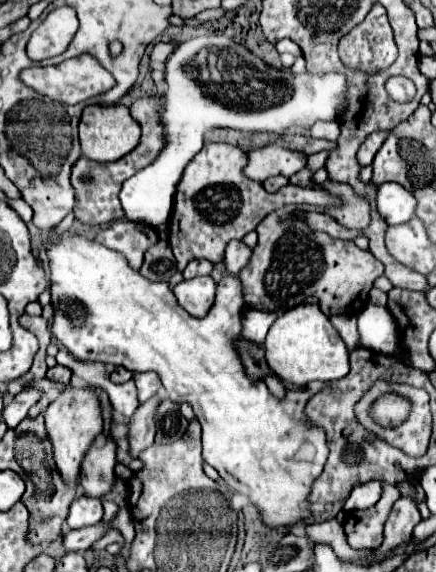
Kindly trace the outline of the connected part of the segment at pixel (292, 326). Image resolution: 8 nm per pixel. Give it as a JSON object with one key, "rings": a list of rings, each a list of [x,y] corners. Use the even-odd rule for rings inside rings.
{"rings":[[[297,305],[277,317],[263,345],[269,367],[285,383],[303,387],[309,381],[333,381],[349,373],[349,351],[337,329],[329,323],[329,317],[317,305]]]}

